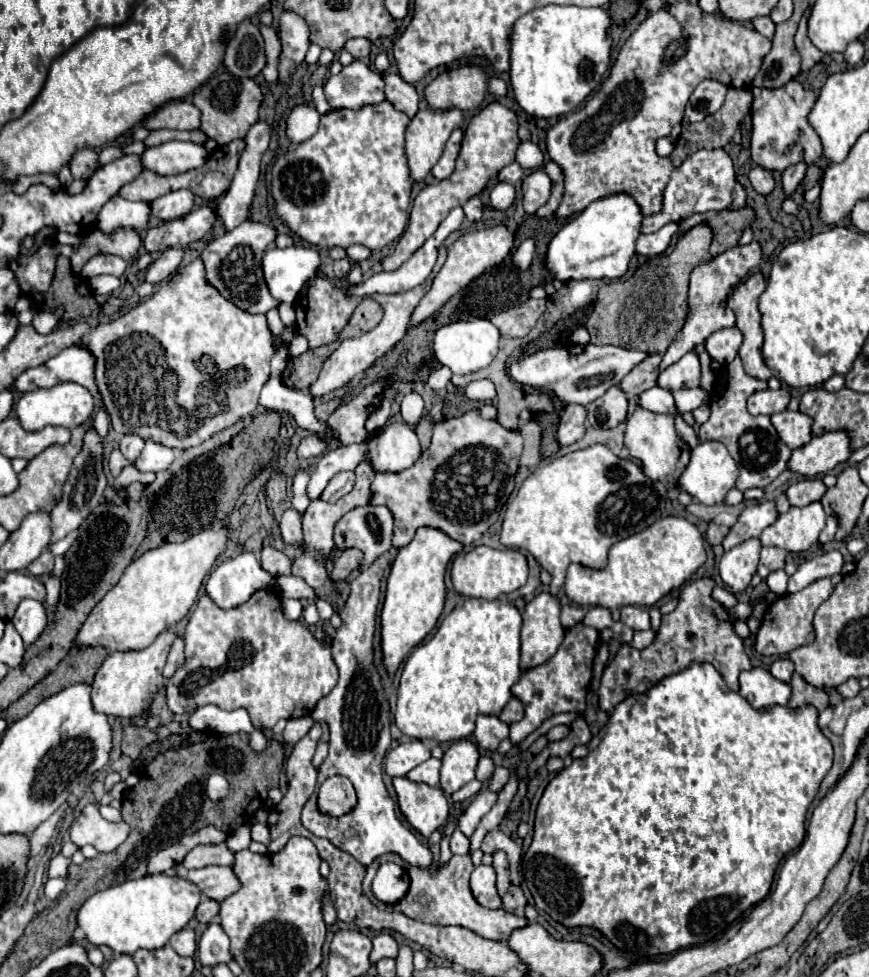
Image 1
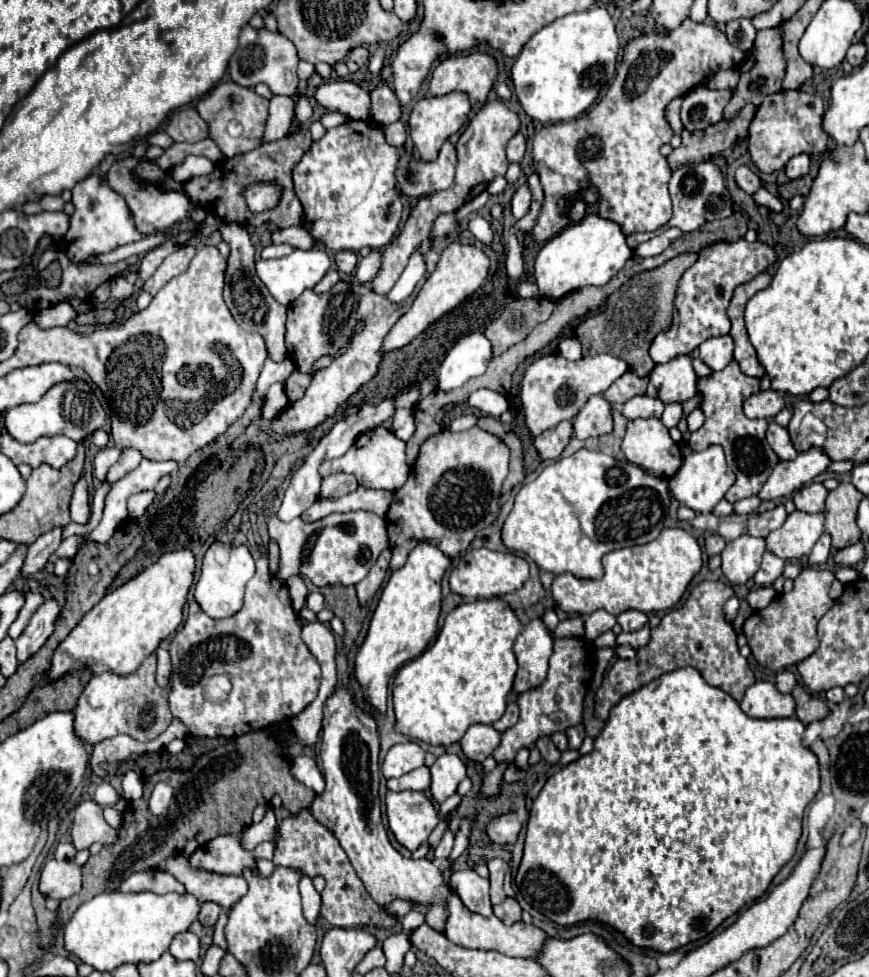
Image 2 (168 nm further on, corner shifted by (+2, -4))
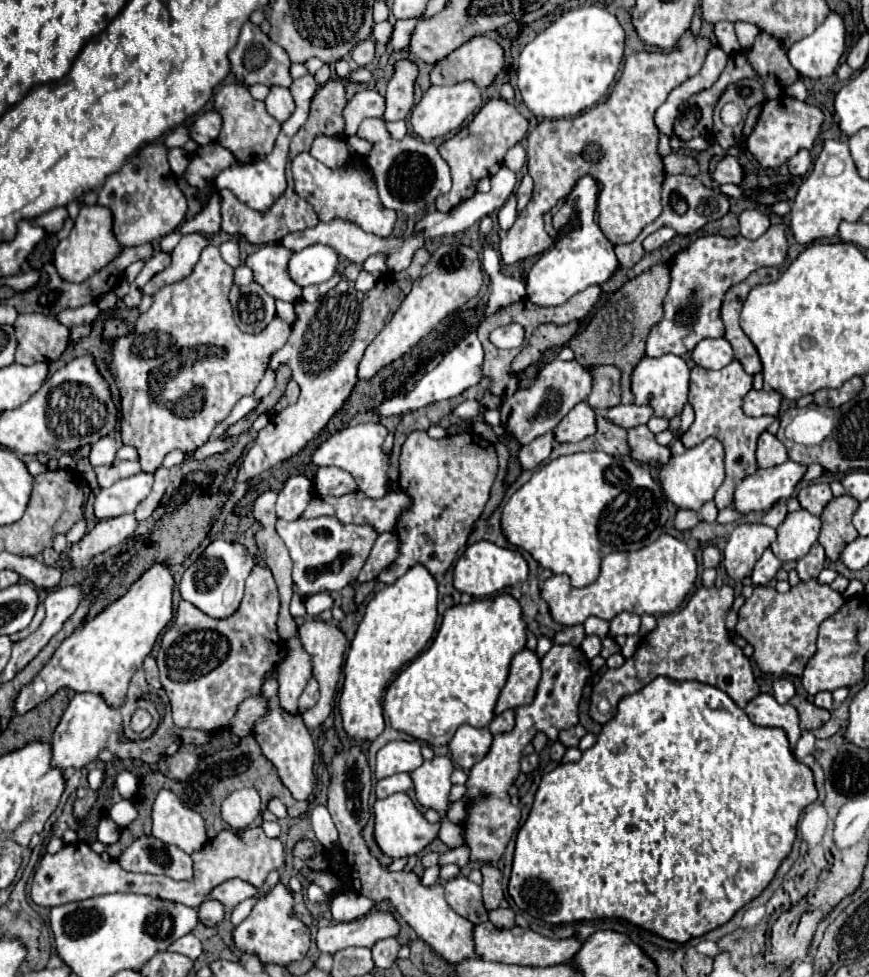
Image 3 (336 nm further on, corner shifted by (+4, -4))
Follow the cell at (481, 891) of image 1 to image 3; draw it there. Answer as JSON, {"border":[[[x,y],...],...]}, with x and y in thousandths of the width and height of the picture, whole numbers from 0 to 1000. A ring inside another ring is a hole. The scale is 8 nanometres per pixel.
{"border":[[[527,896],[522,900],[516,900],[511,910],[513,910],[513,922],[525,934],[536,939],[545,947],[562,943],[562,932],[555,924],[552,906],[548,906],[539,898]]]}

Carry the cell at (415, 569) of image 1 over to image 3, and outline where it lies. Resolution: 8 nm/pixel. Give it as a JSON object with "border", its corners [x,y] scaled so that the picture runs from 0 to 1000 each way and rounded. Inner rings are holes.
{"border":[[[479,576],[463,589],[456,597],[437,603],[430,613],[421,619],[419,632],[412,640],[412,646],[403,658],[403,666],[396,679],[396,703],[391,713],[391,730],[396,746],[403,754],[417,758],[428,758],[442,748],[440,734],[440,711],[449,695],[476,677],[502,644],[502,613],[504,599],[499,589],[486,578]]]}

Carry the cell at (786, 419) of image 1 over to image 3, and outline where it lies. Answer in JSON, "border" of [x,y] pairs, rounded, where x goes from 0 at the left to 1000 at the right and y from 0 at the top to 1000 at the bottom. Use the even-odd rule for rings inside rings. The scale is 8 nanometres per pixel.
{"border":[[[879,441],[872,449],[872,462],[870,462],[870,468],[872,468],[872,476],[877,480],[881,478],[893,478],[893,476],[900,476],[907,472],[907,462],[904,458],[895,451],[893,445],[888,445],[886,441]]]}

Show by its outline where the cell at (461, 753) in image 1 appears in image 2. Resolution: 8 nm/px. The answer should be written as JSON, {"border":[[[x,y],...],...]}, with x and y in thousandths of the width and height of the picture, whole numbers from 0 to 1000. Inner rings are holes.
{"border":[[[511,771],[495,783],[495,812],[502,822],[522,814],[527,801],[536,795],[536,785],[527,773]]]}

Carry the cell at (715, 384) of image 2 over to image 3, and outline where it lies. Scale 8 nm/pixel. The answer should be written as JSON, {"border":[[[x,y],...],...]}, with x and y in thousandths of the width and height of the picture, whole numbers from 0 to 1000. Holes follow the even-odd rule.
{"border":[[[842,369],[840,374],[835,374],[829,380],[817,380],[810,376],[799,376],[794,382],[794,404],[792,404],[792,412],[799,417],[801,423],[801,431],[796,433],[796,437],[783,447],[787,458],[801,458],[803,453],[808,453],[815,447],[824,447],[835,462],[835,476],[838,476],[838,486],[831,494],[831,498],[824,503],[822,515],[826,521],[840,519],[845,515],[845,501],[847,496],[872,482],[872,472],[870,472],[870,451],[875,447],[875,443],[881,441],[881,437],[891,431],[891,427],[886,425],[877,425],[877,427],[861,427],[854,421],[854,408],[856,404],[865,398],[865,386],[854,378],[854,374],[849,369]]]}

